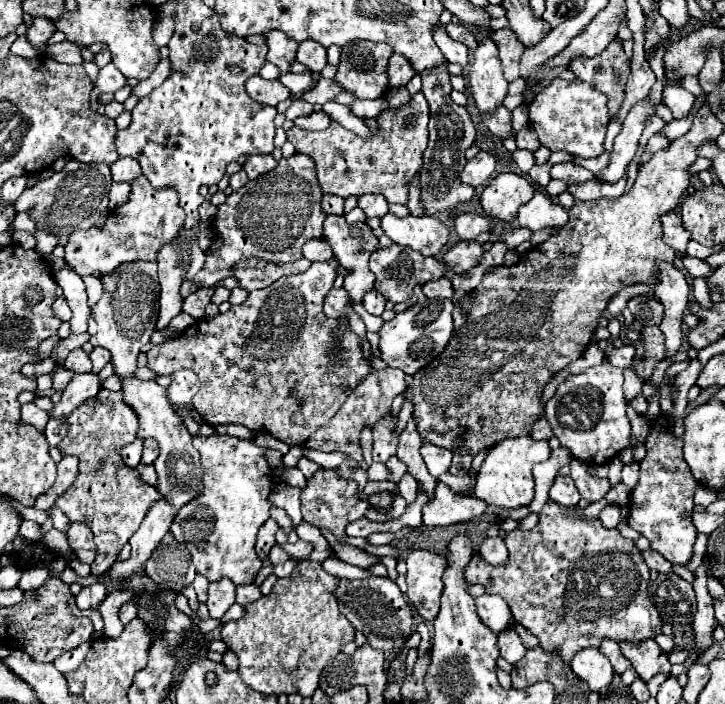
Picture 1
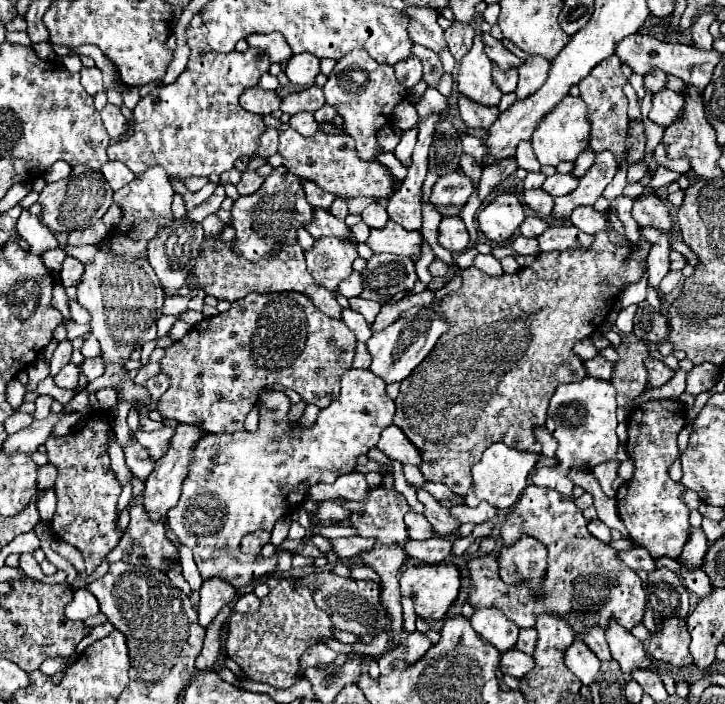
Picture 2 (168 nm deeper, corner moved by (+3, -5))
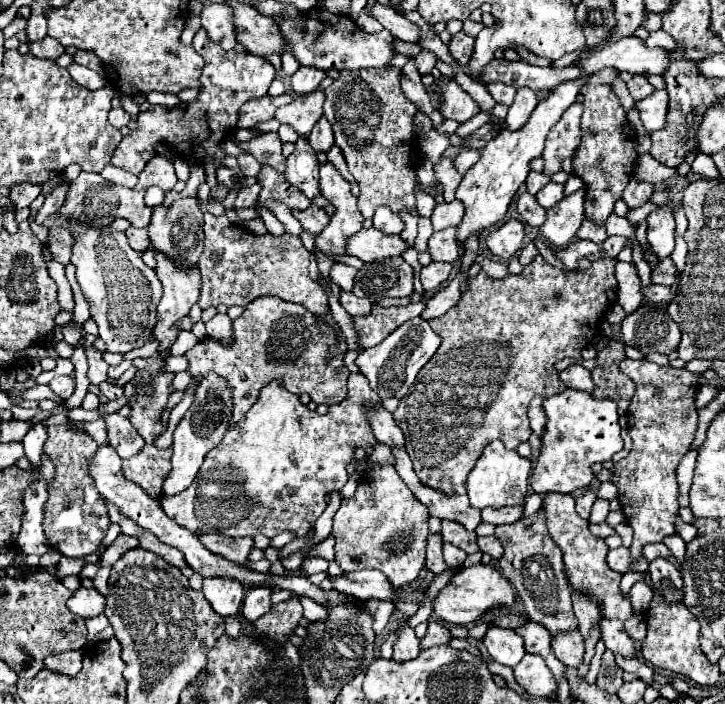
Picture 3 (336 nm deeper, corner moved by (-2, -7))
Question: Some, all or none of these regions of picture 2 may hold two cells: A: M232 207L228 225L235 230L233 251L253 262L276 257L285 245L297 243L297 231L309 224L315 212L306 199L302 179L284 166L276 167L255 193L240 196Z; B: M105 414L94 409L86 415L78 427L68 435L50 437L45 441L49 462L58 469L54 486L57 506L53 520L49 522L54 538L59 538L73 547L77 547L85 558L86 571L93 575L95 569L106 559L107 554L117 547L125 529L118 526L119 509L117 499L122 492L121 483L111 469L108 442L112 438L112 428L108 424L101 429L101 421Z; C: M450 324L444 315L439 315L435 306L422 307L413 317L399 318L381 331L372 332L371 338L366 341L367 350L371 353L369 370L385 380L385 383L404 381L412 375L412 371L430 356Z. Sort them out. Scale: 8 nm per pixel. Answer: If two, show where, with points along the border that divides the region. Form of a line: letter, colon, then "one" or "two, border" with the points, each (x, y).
A: one
B: one
C: one

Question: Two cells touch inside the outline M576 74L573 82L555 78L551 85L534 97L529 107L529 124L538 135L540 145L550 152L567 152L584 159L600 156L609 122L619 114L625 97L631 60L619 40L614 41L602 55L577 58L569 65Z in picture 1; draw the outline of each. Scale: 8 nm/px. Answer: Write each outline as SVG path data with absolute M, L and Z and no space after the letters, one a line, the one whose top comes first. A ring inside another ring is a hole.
M620 41L608 45L599 57L575 59L569 69L581 82L605 94L609 117L613 121L621 110L631 72L631 60L626 56Z
M577 77L573 82L555 78L551 85L534 97L528 116L540 145L546 146L550 152L561 150L587 159L600 156L605 151L603 142L607 126L611 122L607 98Z

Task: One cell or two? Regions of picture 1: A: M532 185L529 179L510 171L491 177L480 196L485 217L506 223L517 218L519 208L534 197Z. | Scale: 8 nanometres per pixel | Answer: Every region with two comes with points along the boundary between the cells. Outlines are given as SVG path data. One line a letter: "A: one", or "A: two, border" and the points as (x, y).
A: one

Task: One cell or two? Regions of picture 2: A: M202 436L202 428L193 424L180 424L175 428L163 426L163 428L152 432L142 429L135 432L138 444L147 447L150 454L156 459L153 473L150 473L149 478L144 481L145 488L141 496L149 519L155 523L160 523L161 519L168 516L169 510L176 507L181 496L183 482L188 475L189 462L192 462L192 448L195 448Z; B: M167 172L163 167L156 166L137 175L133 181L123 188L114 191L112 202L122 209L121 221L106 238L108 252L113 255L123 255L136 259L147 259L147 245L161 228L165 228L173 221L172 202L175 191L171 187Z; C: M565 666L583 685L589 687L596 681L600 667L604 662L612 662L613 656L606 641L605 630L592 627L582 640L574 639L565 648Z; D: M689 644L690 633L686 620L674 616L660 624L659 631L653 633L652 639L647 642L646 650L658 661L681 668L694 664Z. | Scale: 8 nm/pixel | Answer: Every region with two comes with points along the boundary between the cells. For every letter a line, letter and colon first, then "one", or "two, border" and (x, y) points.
A: two, border (174, 428), (165, 454), (156, 460)
B: one
C: two, border (582, 639), (592, 652), (601, 664)
D: one

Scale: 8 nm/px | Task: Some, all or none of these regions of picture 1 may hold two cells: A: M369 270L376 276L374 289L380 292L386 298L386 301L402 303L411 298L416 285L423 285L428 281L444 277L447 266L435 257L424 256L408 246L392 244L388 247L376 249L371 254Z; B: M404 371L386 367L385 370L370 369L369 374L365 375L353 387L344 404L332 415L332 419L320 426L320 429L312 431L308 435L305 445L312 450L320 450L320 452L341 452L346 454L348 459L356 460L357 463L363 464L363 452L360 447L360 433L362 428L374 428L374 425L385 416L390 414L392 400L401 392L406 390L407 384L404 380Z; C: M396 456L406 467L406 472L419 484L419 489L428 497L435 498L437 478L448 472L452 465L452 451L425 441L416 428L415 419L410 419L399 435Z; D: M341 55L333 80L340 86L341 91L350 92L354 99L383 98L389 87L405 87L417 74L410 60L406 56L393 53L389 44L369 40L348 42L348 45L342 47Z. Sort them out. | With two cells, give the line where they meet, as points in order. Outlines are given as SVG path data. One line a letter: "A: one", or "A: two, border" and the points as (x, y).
A: one
B: one
C: two, border (423, 439), (420, 442), (418, 452), (427, 470), (436, 479)
D: two, border (393, 53), (388, 58), (387, 65), (389, 86)

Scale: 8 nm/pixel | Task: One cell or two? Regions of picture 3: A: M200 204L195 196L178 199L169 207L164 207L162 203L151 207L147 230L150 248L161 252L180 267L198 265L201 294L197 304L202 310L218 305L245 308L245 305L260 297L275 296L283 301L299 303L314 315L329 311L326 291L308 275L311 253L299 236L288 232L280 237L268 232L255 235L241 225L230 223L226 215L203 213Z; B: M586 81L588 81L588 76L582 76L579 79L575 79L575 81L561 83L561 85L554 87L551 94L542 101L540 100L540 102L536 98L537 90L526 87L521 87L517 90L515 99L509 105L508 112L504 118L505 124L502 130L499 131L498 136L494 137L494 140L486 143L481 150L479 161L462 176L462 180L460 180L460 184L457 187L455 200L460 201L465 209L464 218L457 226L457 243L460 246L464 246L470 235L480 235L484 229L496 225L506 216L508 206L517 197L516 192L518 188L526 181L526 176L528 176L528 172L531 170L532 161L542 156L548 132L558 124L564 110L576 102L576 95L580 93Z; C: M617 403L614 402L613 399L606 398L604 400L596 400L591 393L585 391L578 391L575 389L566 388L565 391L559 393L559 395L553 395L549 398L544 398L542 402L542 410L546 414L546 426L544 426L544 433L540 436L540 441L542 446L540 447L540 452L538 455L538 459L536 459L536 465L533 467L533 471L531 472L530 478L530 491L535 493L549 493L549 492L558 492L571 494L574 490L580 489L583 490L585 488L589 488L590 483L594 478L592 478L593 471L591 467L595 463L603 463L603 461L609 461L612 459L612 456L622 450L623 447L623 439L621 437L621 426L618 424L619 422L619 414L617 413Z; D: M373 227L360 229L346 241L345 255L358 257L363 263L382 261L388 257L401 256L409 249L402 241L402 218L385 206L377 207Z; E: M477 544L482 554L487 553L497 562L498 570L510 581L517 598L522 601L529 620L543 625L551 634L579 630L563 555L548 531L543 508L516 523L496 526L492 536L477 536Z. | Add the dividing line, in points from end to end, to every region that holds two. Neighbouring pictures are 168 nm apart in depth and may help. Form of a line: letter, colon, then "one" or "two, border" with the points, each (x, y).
A: two, border (203, 213), (202, 232), (204, 236), (202, 250), (196, 261), (197, 263)
B: two, border (539, 102), (530, 113), (528, 120), (520, 128), (516, 130), (503, 128)
C: one
D: two, border (373, 226), (386, 234), (397, 234), (399, 236)
E: two, border (493, 533), (502, 547), (502, 556), (496, 561)

